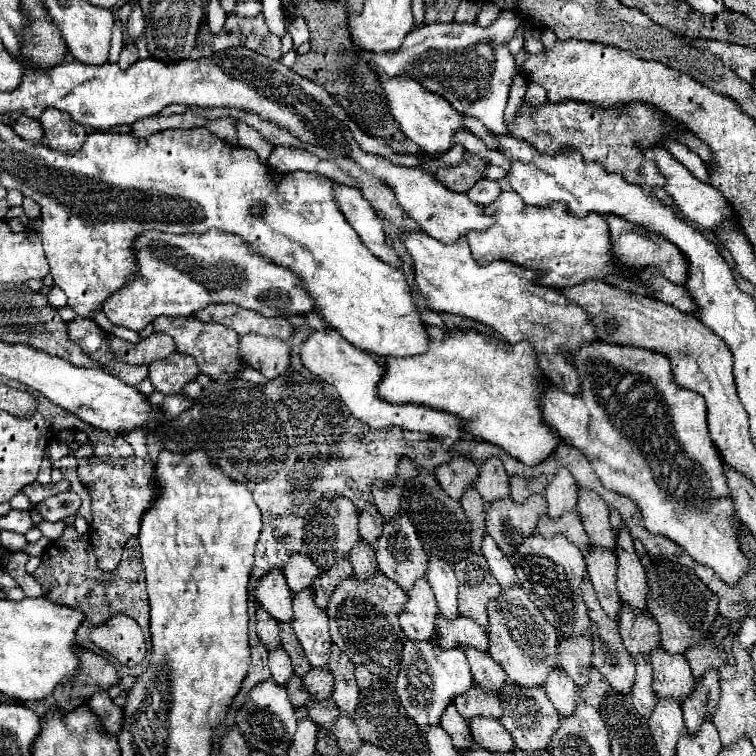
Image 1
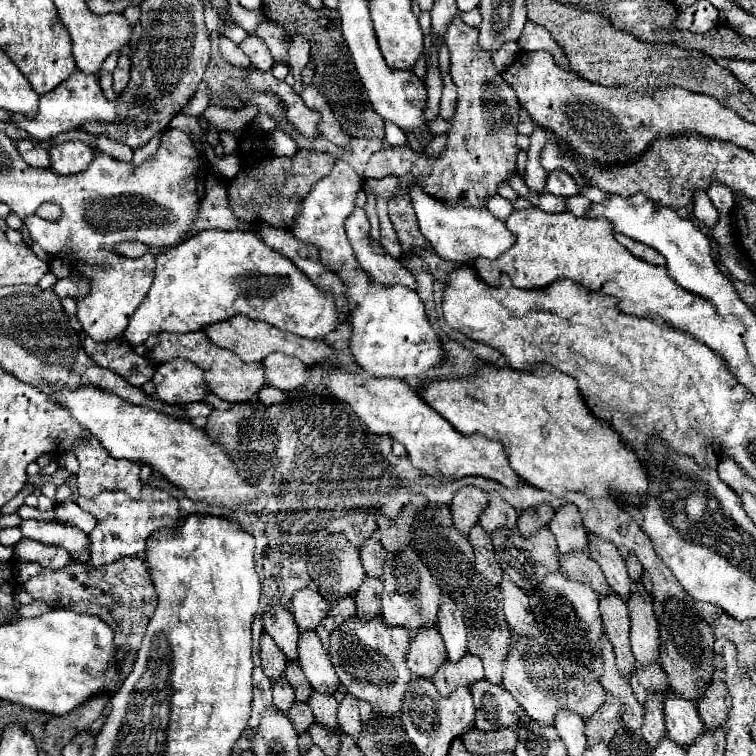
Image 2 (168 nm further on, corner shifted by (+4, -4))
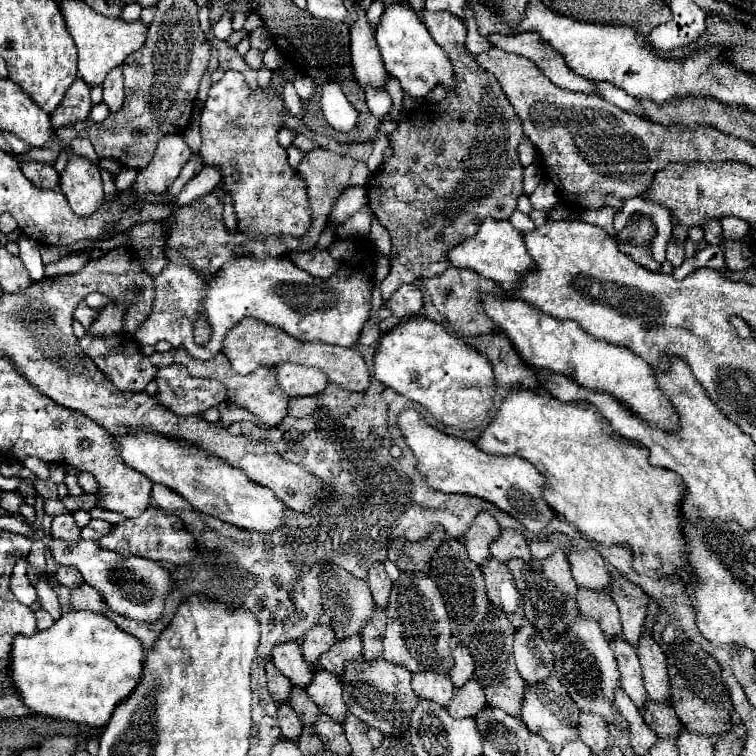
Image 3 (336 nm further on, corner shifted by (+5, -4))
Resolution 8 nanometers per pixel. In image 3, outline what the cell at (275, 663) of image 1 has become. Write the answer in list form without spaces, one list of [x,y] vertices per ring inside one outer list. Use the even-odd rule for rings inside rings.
[[[280,704],[278,706],[278,722],[280,722],[280,728],[282,728],[282,736],[290,742],[296,742],[302,734],[302,724],[300,724],[300,718],[292,712],[290,704]]]

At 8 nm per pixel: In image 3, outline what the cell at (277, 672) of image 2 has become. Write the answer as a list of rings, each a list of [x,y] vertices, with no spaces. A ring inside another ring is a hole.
[[[272,662],[266,664],[266,678],[268,678],[268,692],[274,698],[274,702],[276,704],[288,702],[292,684],[290,684],[290,680]]]

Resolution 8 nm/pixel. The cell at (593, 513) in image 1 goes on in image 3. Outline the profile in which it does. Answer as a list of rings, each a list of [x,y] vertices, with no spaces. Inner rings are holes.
[[[614,568],[612,572],[612,600],[616,602],[620,616],[622,616],[622,638],[632,646],[638,648],[638,640],[644,632],[644,620],[646,620],[646,608],[648,608],[648,596],[640,588],[632,588],[628,580],[620,576]]]

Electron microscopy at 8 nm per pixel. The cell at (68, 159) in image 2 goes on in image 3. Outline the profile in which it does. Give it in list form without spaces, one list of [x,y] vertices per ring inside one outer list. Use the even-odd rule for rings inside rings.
[[[74,154],[60,176],[60,192],[66,196],[72,212],[78,218],[92,216],[104,202],[102,178],[96,164]]]

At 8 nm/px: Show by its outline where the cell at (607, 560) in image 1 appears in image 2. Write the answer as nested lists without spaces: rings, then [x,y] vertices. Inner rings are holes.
[[[607,592],[605,596],[599,596],[599,610],[603,618],[603,628],[615,650],[617,666],[623,676],[629,676],[637,662],[629,646],[629,612],[625,600],[615,592]]]

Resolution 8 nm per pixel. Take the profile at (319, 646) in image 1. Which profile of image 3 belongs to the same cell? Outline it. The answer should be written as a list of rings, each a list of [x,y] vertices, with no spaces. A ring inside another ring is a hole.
[[[316,670],[314,680],[306,688],[306,692],[312,696],[312,700],[324,714],[328,714],[334,722],[344,724],[348,708],[342,700],[342,684],[336,676],[332,676],[330,672]]]

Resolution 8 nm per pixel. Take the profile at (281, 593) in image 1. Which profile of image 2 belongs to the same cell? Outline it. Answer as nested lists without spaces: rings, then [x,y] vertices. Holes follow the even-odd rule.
[[[277,604],[273,608],[273,614],[265,612],[261,620],[263,620],[263,630],[277,642],[277,646],[283,650],[283,654],[289,660],[295,660],[299,628],[297,628],[297,622],[293,620],[291,612],[285,610],[281,604]]]

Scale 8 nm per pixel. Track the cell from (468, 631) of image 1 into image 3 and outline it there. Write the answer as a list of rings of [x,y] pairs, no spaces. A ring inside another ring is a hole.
[[[470,680],[464,688],[456,690],[452,704],[448,706],[448,714],[452,718],[476,718],[484,706],[486,698],[482,686],[476,680]]]

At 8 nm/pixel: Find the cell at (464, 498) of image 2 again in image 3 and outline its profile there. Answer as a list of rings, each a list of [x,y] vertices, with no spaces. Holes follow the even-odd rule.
[[[482,512],[476,516],[476,524],[472,524],[468,536],[466,536],[466,550],[468,558],[476,566],[484,566],[490,560],[490,544],[500,536],[500,526],[492,516]]]

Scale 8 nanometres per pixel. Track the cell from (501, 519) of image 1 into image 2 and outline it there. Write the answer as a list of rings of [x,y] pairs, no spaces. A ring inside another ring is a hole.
[[[541,526],[531,538],[525,538],[515,528],[497,528],[491,534],[495,556],[503,568],[505,574],[511,576],[515,584],[519,584],[523,590],[531,592],[545,576],[545,572],[553,572],[553,568],[559,568],[557,564],[557,542],[547,526]]]

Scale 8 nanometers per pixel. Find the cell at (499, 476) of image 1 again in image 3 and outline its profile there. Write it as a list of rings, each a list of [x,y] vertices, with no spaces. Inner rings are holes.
[[[502,530],[500,540],[496,540],[496,544],[492,544],[492,556],[502,564],[508,564],[508,560],[512,560],[512,558],[520,558],[526,562],[532,560],[526,538],[520,532],[508,532],[508,530]]]

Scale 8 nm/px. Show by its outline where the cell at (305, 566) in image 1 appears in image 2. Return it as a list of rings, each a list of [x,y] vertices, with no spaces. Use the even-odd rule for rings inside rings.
[[[301,588],[293,594],[289,610],[291,610],[291,614],[301,630],[305,630],[305,628],[313,630],[319,624],[319,620],[323,620],[329,606],[317,590]]]

